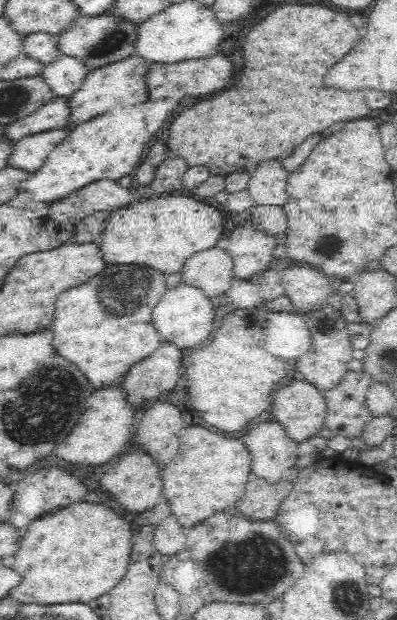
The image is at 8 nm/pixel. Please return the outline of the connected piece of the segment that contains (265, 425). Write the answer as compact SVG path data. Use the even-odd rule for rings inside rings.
M273 419L256 423L256 426L244 436L244 444L248 446L252 454L252 474L270 484L282 482L284 474L294 466L299 458L296 441L288 435L284 425Z

